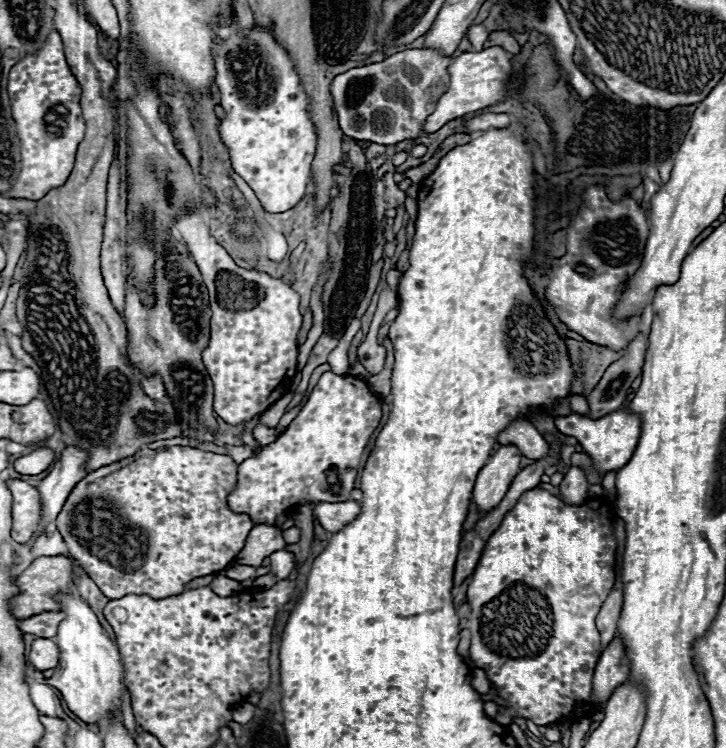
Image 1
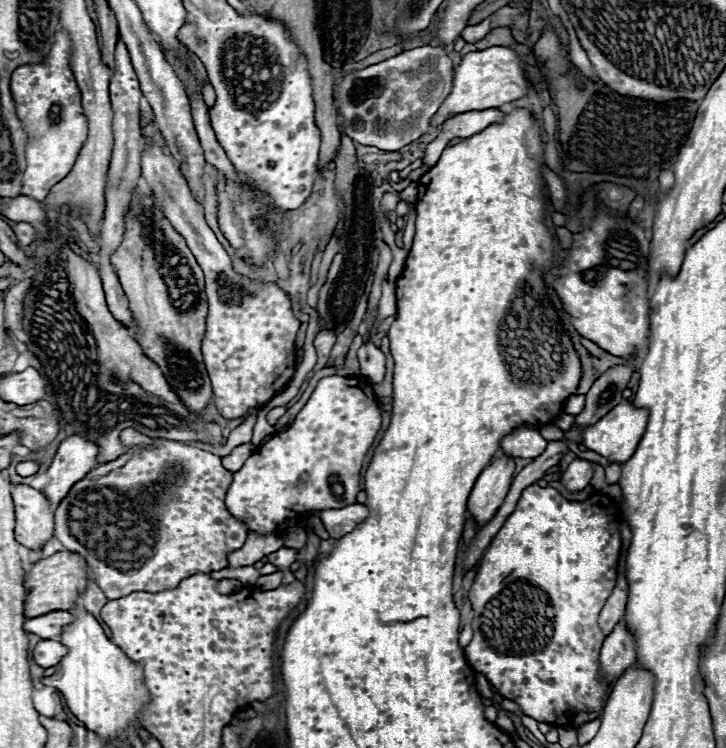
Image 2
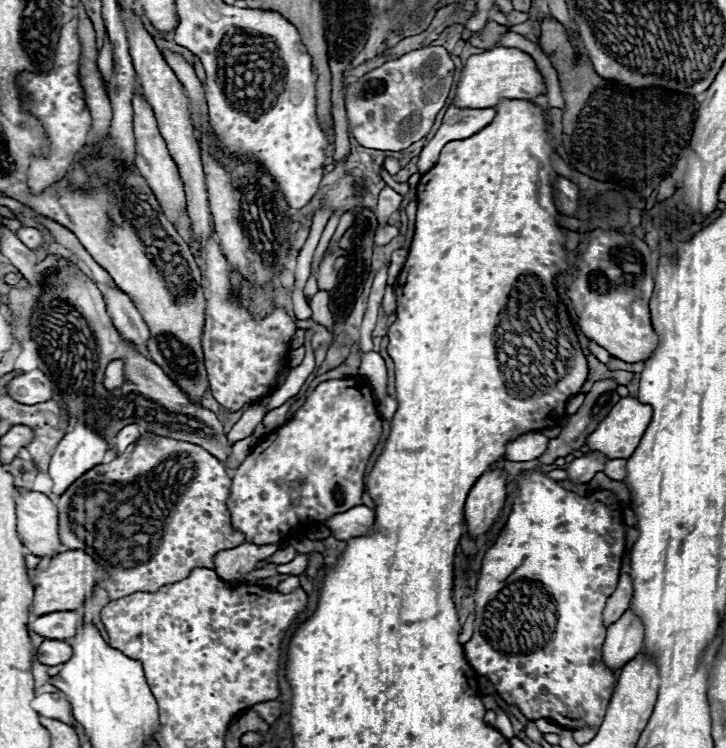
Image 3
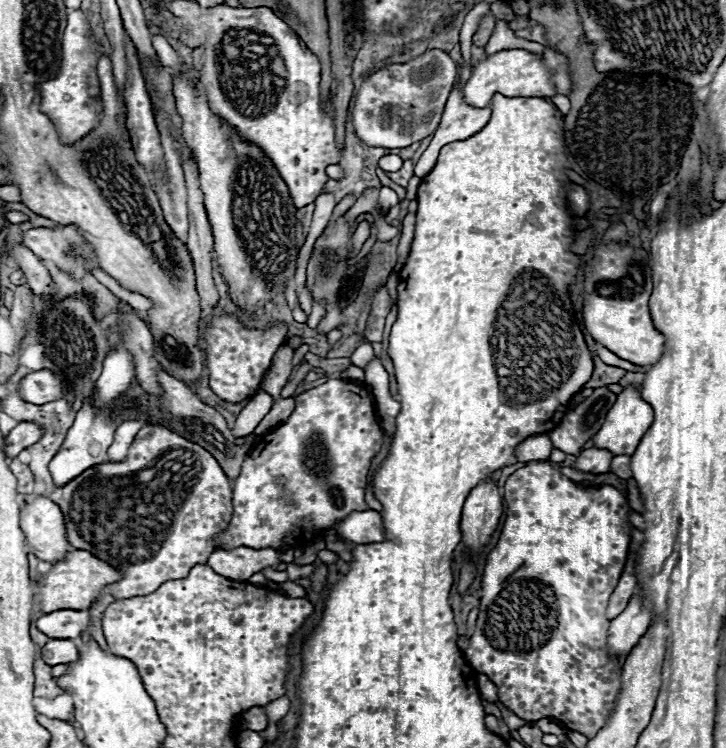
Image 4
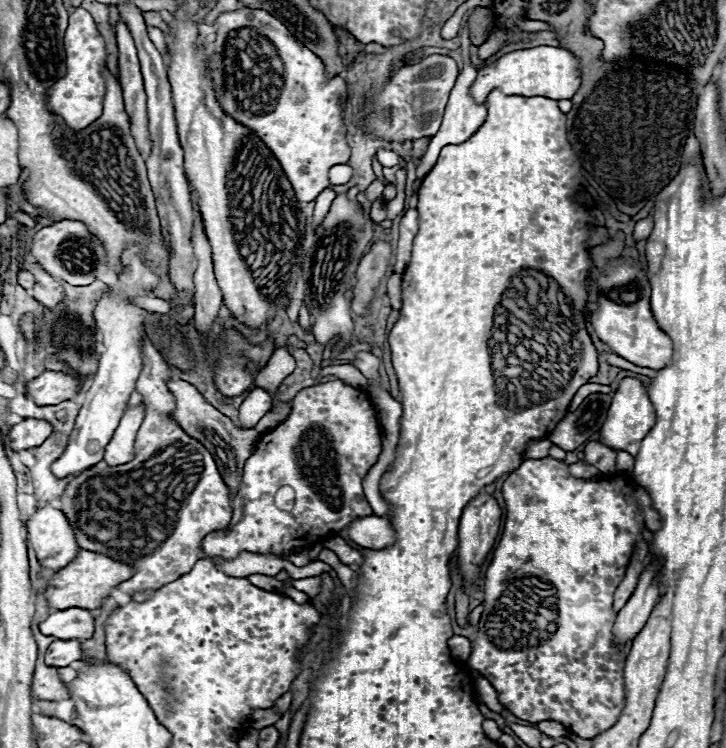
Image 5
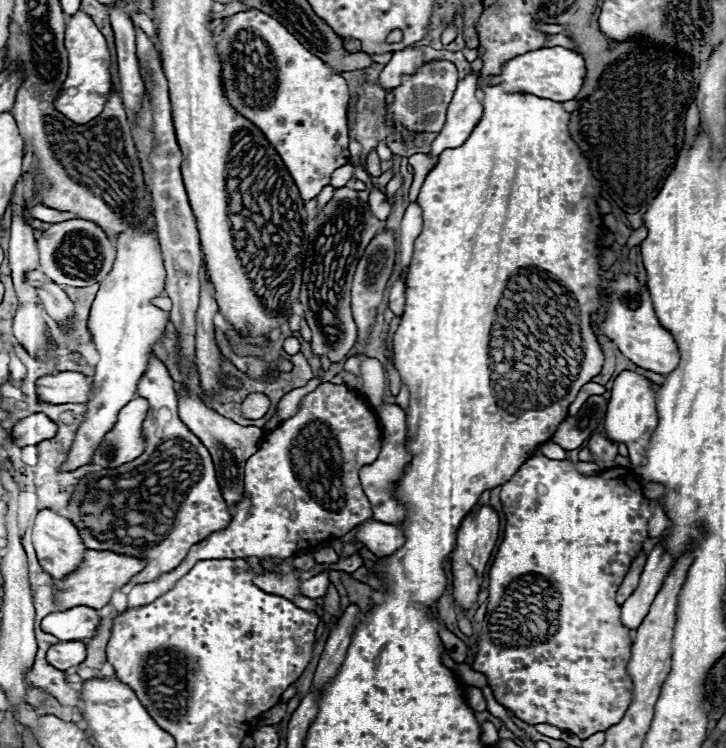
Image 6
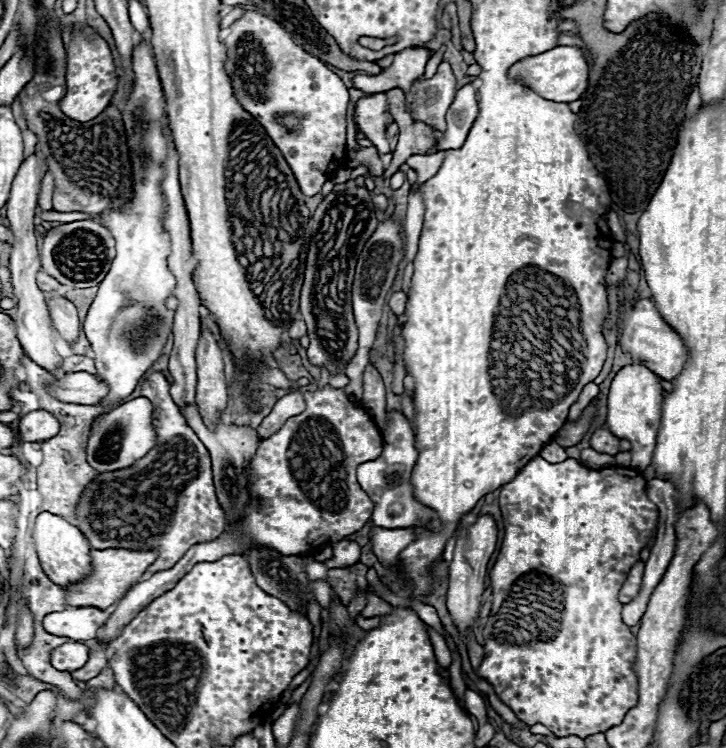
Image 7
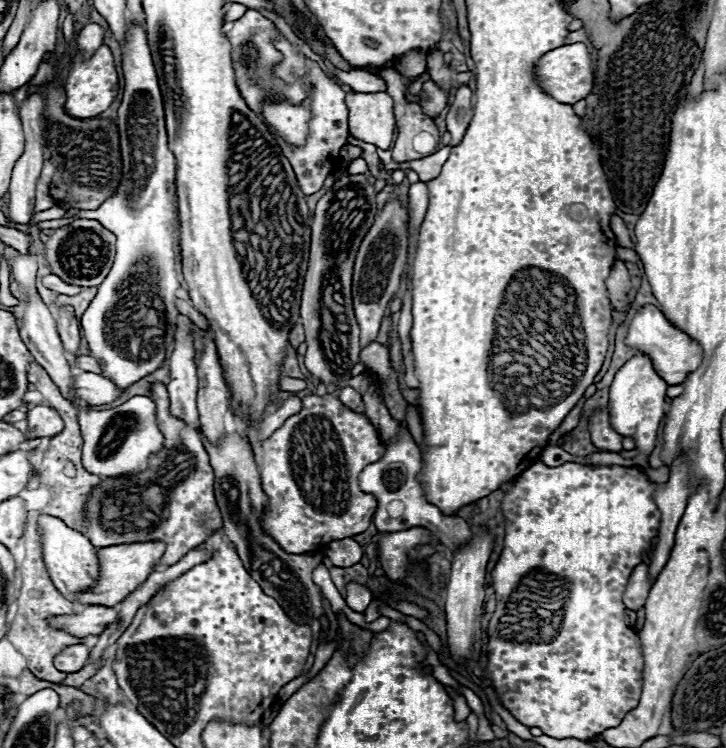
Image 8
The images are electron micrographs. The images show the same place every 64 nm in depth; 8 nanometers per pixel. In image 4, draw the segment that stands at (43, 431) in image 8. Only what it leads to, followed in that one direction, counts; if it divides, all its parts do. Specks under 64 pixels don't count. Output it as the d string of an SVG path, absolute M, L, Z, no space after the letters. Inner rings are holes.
M20 422L4 438L4 454L6 454L6 458L16 458L18 452L22 452L24 448L36 444L36 440L40 440L40 436L42 436L42 428L38 424Z

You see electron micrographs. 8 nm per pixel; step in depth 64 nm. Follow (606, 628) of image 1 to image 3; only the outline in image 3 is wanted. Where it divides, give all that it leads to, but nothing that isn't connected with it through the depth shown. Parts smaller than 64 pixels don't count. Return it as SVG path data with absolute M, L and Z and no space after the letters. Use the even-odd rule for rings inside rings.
M624 560L624 568L622 568L622 574L620 574L620 580L618 580L618 588L608 598L604 614L602 614L606 628L610 628L628 610L630 600L632 600L632 580L628 576L628 566L626 566L626 560Z

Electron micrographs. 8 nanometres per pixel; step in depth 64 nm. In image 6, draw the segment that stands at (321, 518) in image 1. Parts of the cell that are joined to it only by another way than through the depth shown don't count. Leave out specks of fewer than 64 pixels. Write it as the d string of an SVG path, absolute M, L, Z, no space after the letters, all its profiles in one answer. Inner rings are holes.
M368 520L356 526L356 540L362 542L370 552L376 556L390 556L404 544L404 536L398 526L378 522L378 520Z

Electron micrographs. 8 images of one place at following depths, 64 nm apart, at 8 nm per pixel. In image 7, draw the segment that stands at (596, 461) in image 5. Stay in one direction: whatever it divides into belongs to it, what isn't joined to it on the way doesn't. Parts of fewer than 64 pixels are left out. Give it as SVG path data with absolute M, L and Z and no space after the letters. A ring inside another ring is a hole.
M606 426L598 428L592 438L590 438L590 446L600 452L600 454L610 454L610 456L616 456L620 452L620 440L616 436L610 434L610 430Z

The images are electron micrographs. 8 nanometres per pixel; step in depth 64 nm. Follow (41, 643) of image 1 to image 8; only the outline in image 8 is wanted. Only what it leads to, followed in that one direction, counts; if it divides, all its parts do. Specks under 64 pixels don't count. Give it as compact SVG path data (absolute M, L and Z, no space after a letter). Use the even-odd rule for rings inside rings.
M84 644L66 646L62 652L56 654L54 666L56 666L60 672L66 672L66 674L78 672L78 670L86 664L88 654L90 654L90 650L88 650L88 646L84 646Z

